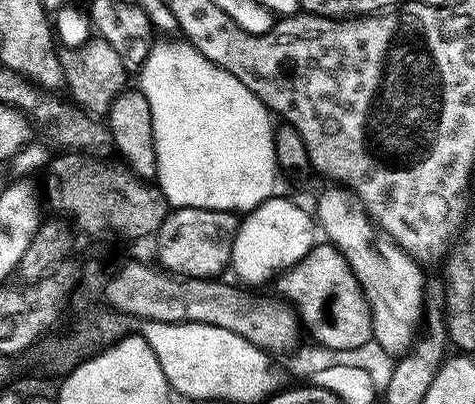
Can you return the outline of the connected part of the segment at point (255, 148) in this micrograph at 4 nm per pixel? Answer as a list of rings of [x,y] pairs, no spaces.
[[[185,42],[158,44],[155,48],[153,45],[146,53],[138,78],[137,87],[144,98],[148,98],[152,110],[152,130],[158,155],[156,188],[171,209],[207,208],[245,214],[275,195],[274,183],[280,177],[274,153],[276,128],[270,125],[272,116],[266,105],[244,86],[244,82],[240,82],[240,78],[208,62],[204,54]]]

